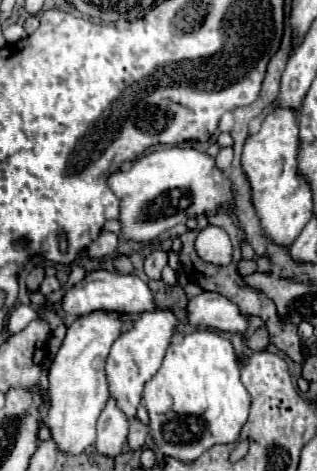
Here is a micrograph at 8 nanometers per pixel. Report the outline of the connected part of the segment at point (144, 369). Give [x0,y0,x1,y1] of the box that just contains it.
[105,308,179,420]

